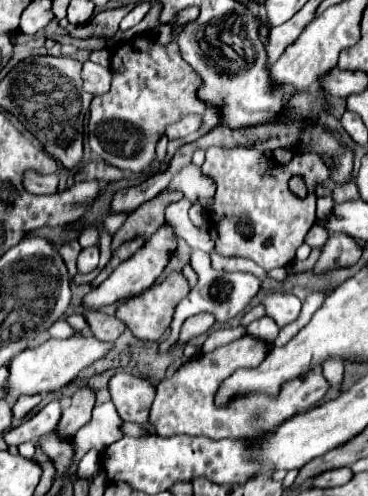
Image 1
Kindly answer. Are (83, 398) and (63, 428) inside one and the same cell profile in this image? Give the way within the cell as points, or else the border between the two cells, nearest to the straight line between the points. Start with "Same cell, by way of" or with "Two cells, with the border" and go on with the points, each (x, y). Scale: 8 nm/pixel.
Same cell, by way of (63, 426)

